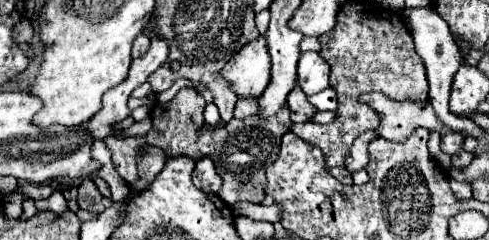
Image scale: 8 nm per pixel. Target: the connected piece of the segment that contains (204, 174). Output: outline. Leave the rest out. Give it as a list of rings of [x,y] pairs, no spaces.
[[[208,157],[202,159],[202,161],[196,161],[194,173],[192,173],[192,181],[204,193],[218,193],[218,189],[222,185],[222,179],[218,177],[218,173],[214,169],[214,163]]]

